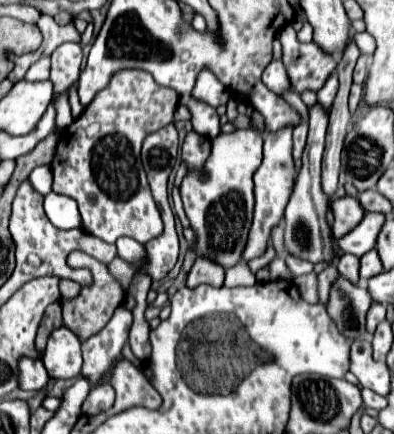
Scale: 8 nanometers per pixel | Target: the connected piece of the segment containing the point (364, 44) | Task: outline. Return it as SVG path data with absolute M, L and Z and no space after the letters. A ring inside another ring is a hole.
M357 33L357 35L355 35L355 41L357 41L357 47L359 47L359 51L361 51L363 55L373 57L375 41L373 41L373 37L371 37L369 33Z

